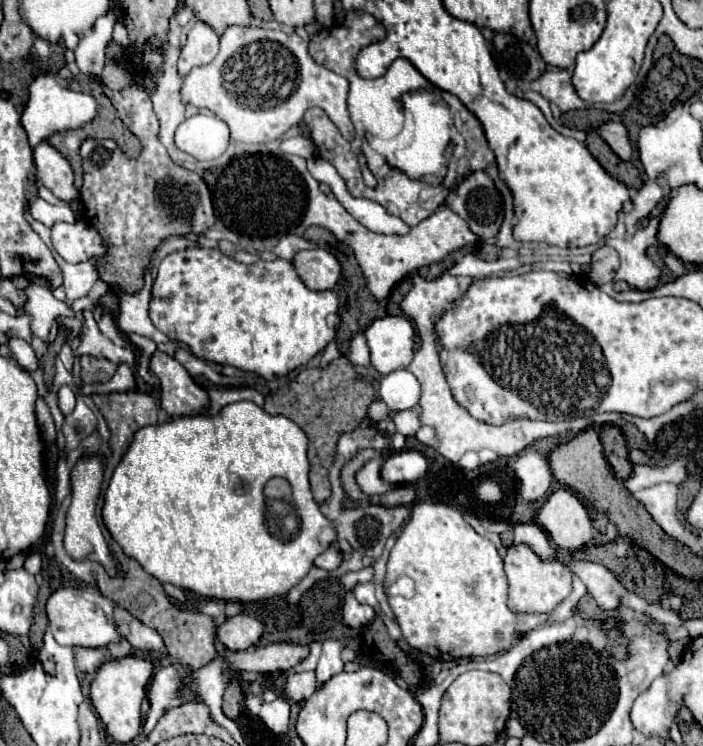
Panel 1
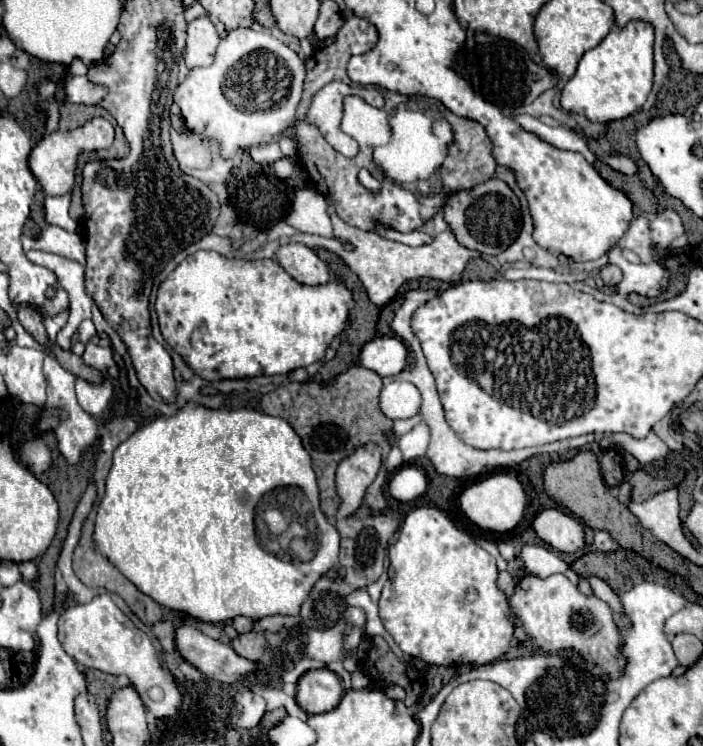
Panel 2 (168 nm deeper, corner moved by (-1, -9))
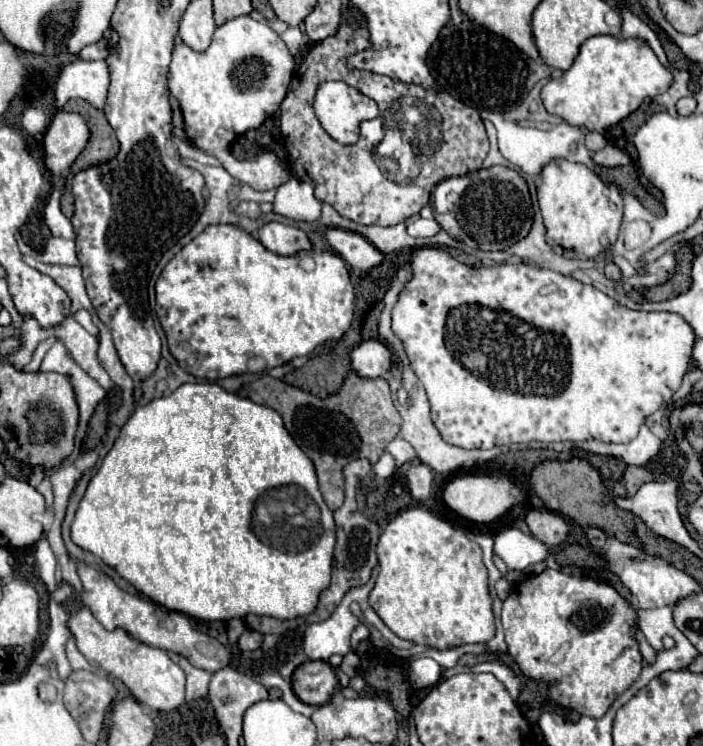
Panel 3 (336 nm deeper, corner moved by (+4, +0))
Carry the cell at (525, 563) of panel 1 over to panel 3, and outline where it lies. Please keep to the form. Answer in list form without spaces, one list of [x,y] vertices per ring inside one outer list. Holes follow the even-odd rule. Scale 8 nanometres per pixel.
[[[545,568],[539,576],[527,578],[513,586],[507,600],[503,602],[501,624],[505,630],[507,652],[519,664],[527,678],[543,682],[549,686],[549,696],[565,708],[573,708],[583,716],[601,718],[611,704],[639,678],[643,668],[643,658],[637,648],[637,610],[621,598],[621,594],[605,584],[591,578],[567,576],[559,570]],[[579,612],[589,612],[589,622],[581,630],[571,622],[571,616]]]

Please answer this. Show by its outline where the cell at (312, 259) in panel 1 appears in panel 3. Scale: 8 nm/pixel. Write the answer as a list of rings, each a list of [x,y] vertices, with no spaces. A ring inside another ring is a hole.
[[[281,222],[263,224],[259,228],[259,240],[265,248],[281,256],[293,256],[301,250],[311,250],[311,242],[301,228]]]

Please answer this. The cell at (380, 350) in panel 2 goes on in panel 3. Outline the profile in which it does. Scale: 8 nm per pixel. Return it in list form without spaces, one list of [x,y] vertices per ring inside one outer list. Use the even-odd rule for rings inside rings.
[[[367,340],[351,350],[351,368],[361,378],[383,378],[391,366],[391,352],[379,340]]]

